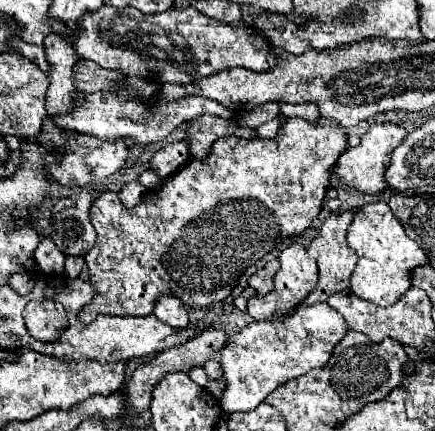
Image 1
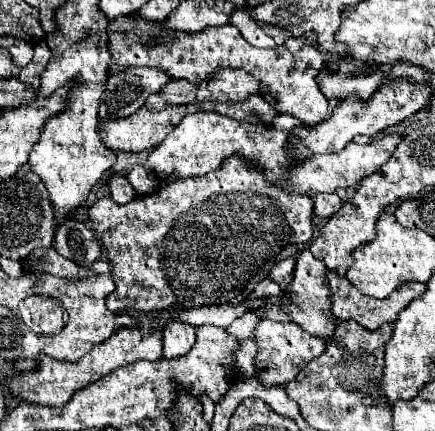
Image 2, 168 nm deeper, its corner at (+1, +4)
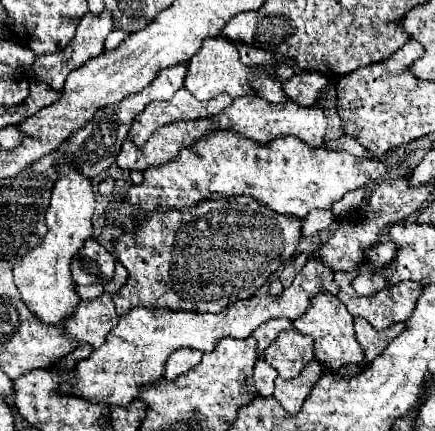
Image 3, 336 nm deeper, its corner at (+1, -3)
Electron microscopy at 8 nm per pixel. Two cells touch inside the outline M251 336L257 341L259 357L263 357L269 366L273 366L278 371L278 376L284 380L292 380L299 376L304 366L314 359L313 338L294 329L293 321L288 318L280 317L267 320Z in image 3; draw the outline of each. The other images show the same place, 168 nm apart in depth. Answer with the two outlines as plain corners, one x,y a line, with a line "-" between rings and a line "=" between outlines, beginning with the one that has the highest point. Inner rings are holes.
284,317
273,318
273,320
267,320
264,324
261,324
257,330
251,334
251,336
257,341
257,352
259,357
263,357
264,350
267,350
280,332
285,332
290,328
294,328
292,320
=
290,328
280,332
276,341
263,352
263,360
278,371
284,380
299,376
304,366
314,359
314,340
309,335

